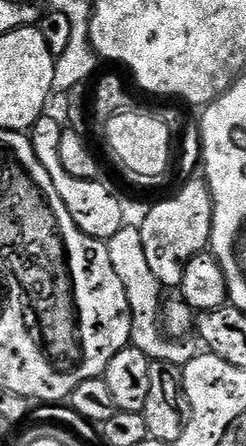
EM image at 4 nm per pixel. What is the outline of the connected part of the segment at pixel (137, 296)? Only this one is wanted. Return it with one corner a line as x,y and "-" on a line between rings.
126,226
118,230
118,234
114,234
114,238
110,238
106,243
110,250
110,262
126,290
126,302
130,302
131,347
142,350
142,354
146,354
151,361
161,360
181,366
190,362
198,354
197,345
184,344
188,342
167,335
162,327
162,301
165,299
166,292
150,270
149,263
146,262
139,227

